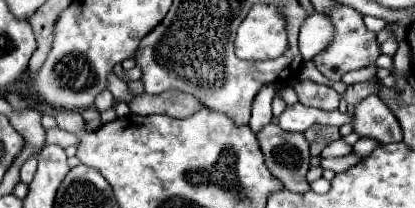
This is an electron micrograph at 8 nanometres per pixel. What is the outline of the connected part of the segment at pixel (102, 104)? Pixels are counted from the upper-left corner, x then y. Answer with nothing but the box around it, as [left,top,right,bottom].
[95,90,115,112]

